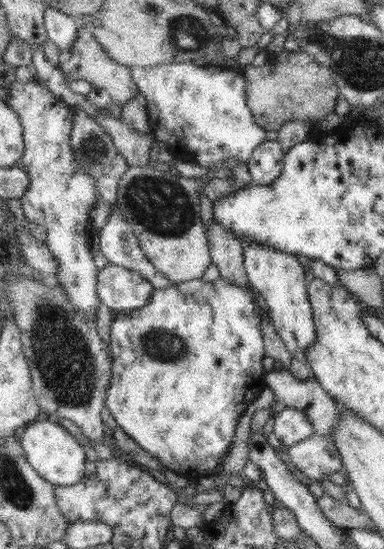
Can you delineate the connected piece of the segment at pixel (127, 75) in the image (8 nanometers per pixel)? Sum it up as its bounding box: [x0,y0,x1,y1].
[59,27,140,106]

